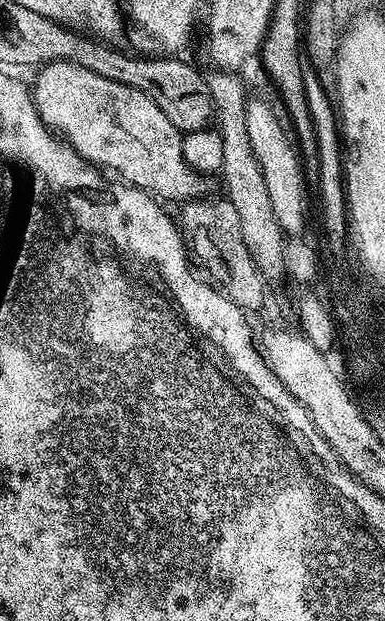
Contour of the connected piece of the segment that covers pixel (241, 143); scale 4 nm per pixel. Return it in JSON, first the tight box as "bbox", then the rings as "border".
{"bbox":[206,70,281,242],"border":[[[215,70],[206,77],[207,88],[214,103],[215,124],[223,138],[223,166],[219,179],[225,190],[224,195],[235,206],[239,214],[240,234],[247,242],[253,240],[275,240],[281,236],[278,222],[275,219],[271,199],[262,170],[249,142],[246,126],[245,86],[237,72]]]}

